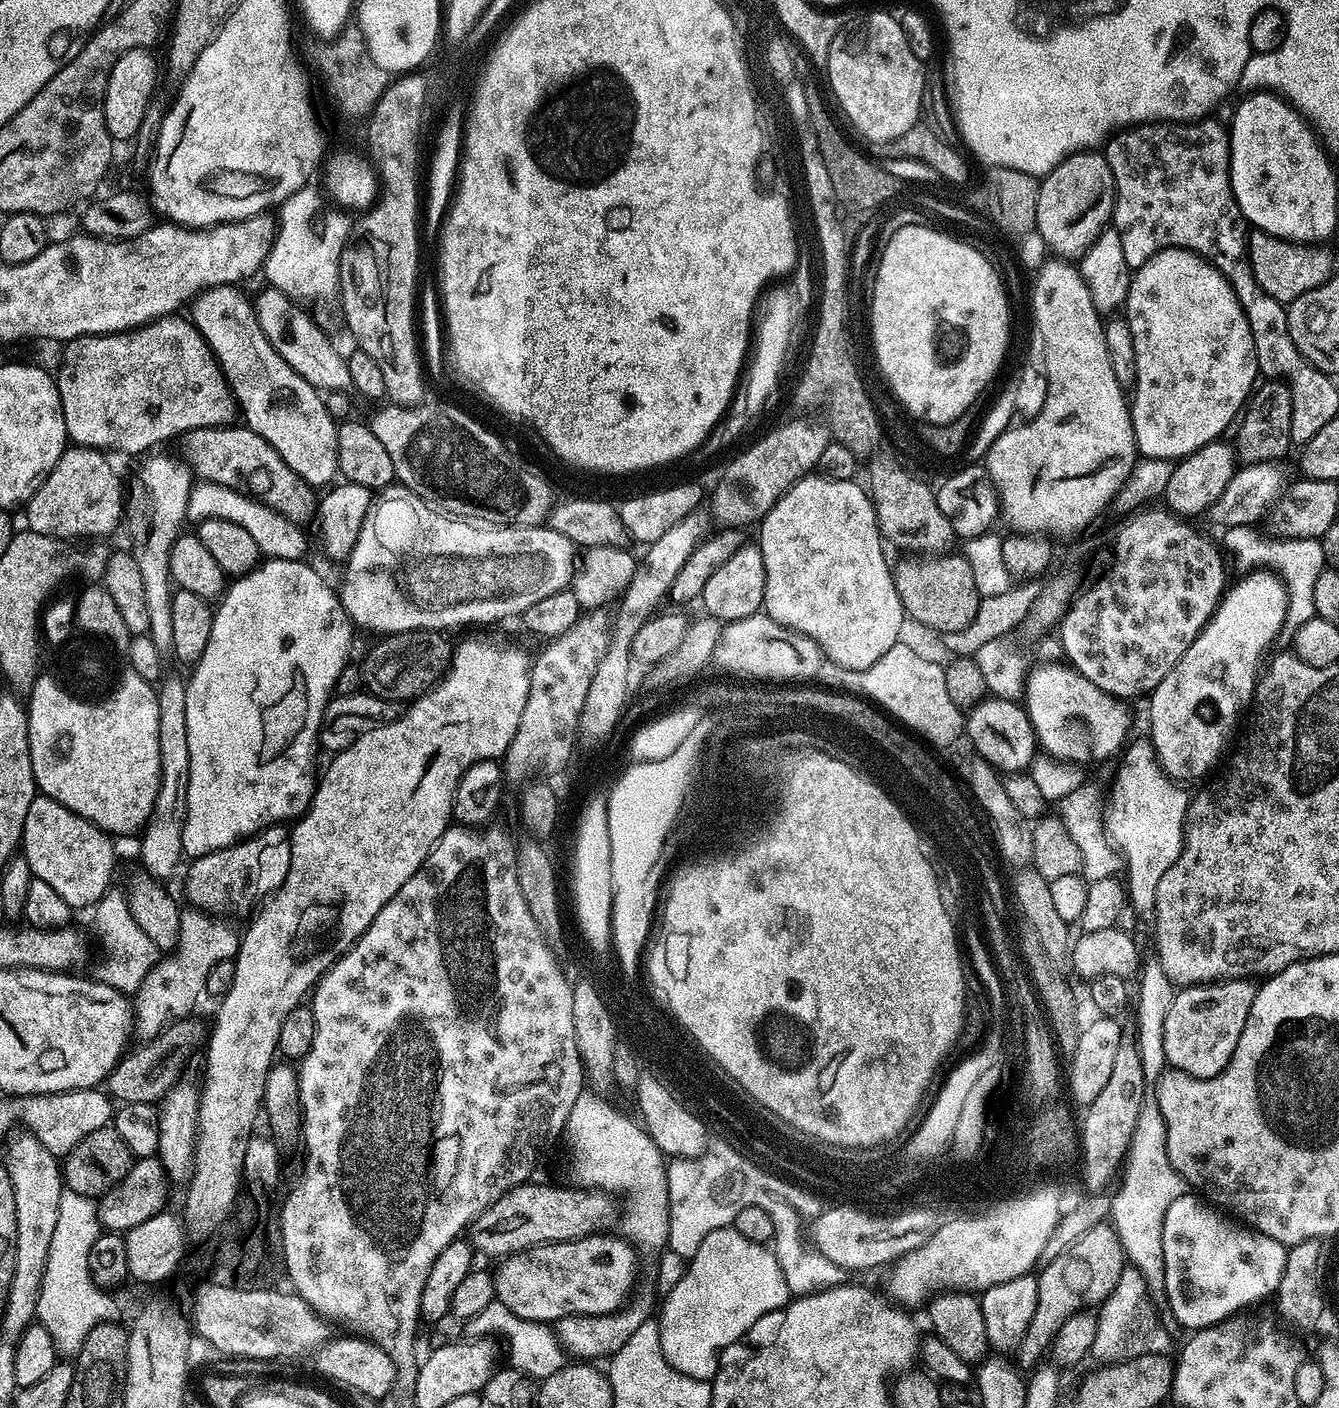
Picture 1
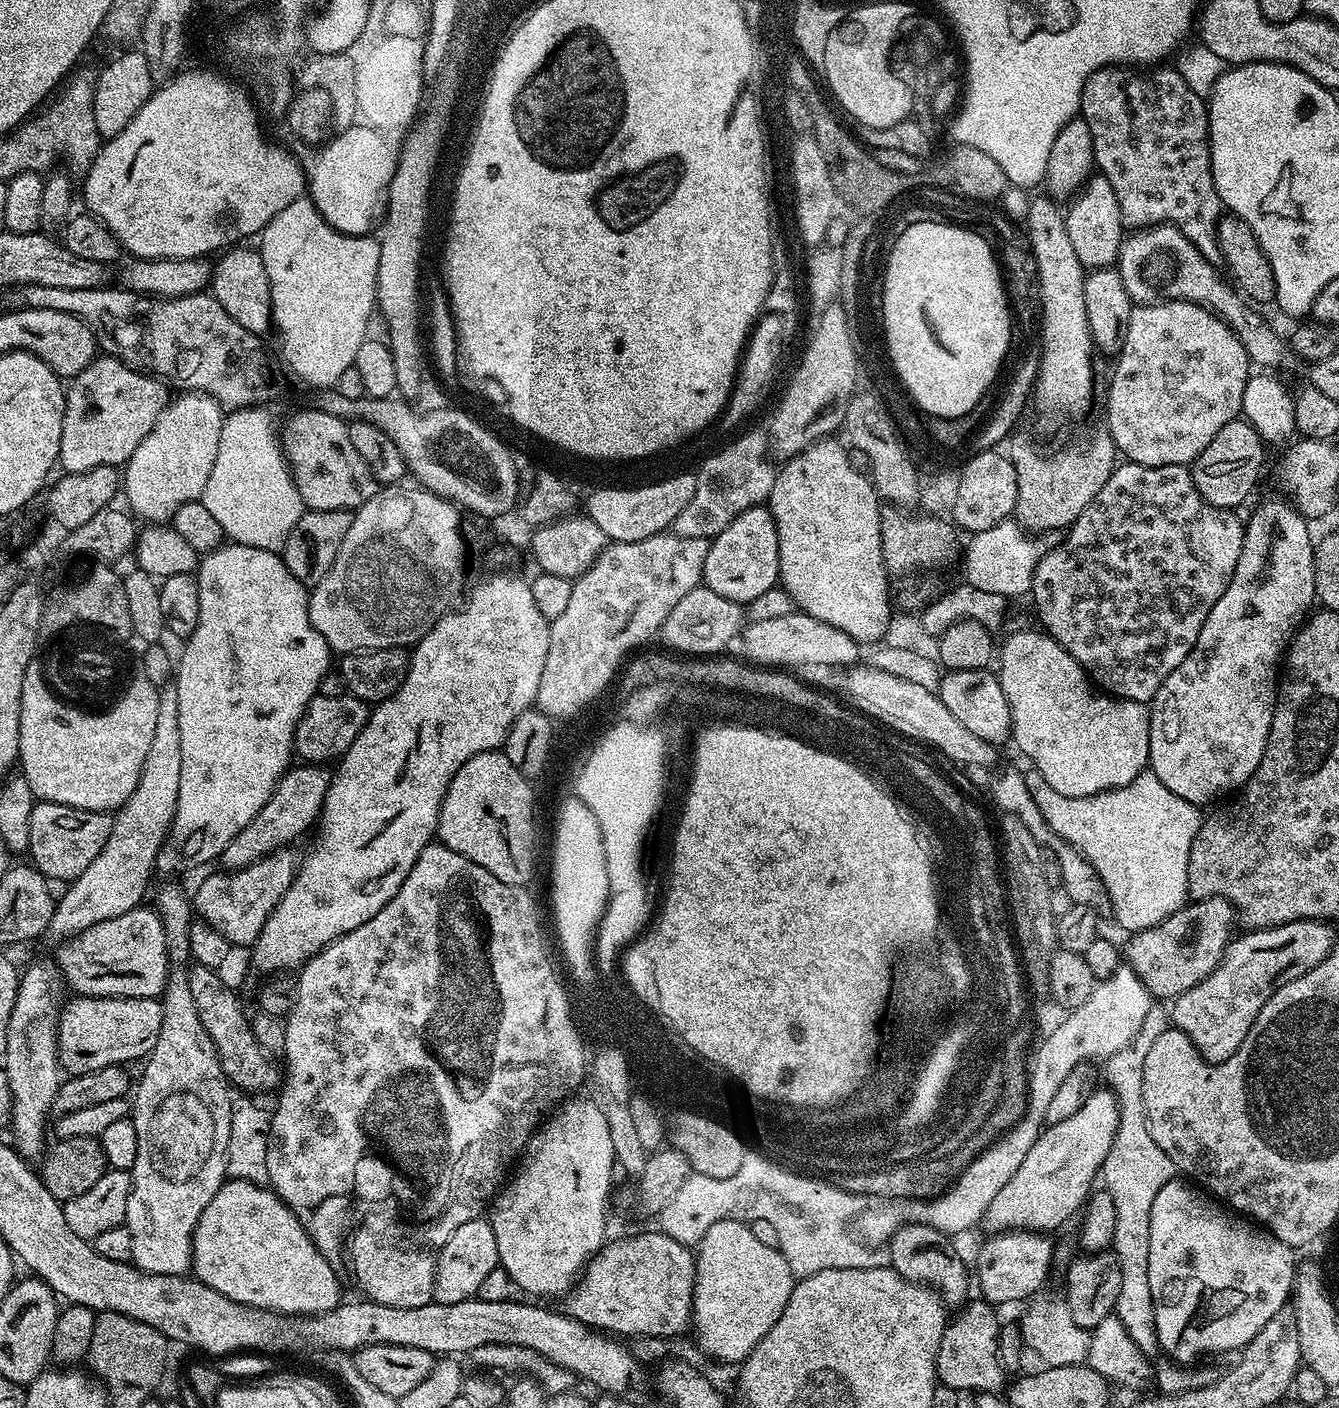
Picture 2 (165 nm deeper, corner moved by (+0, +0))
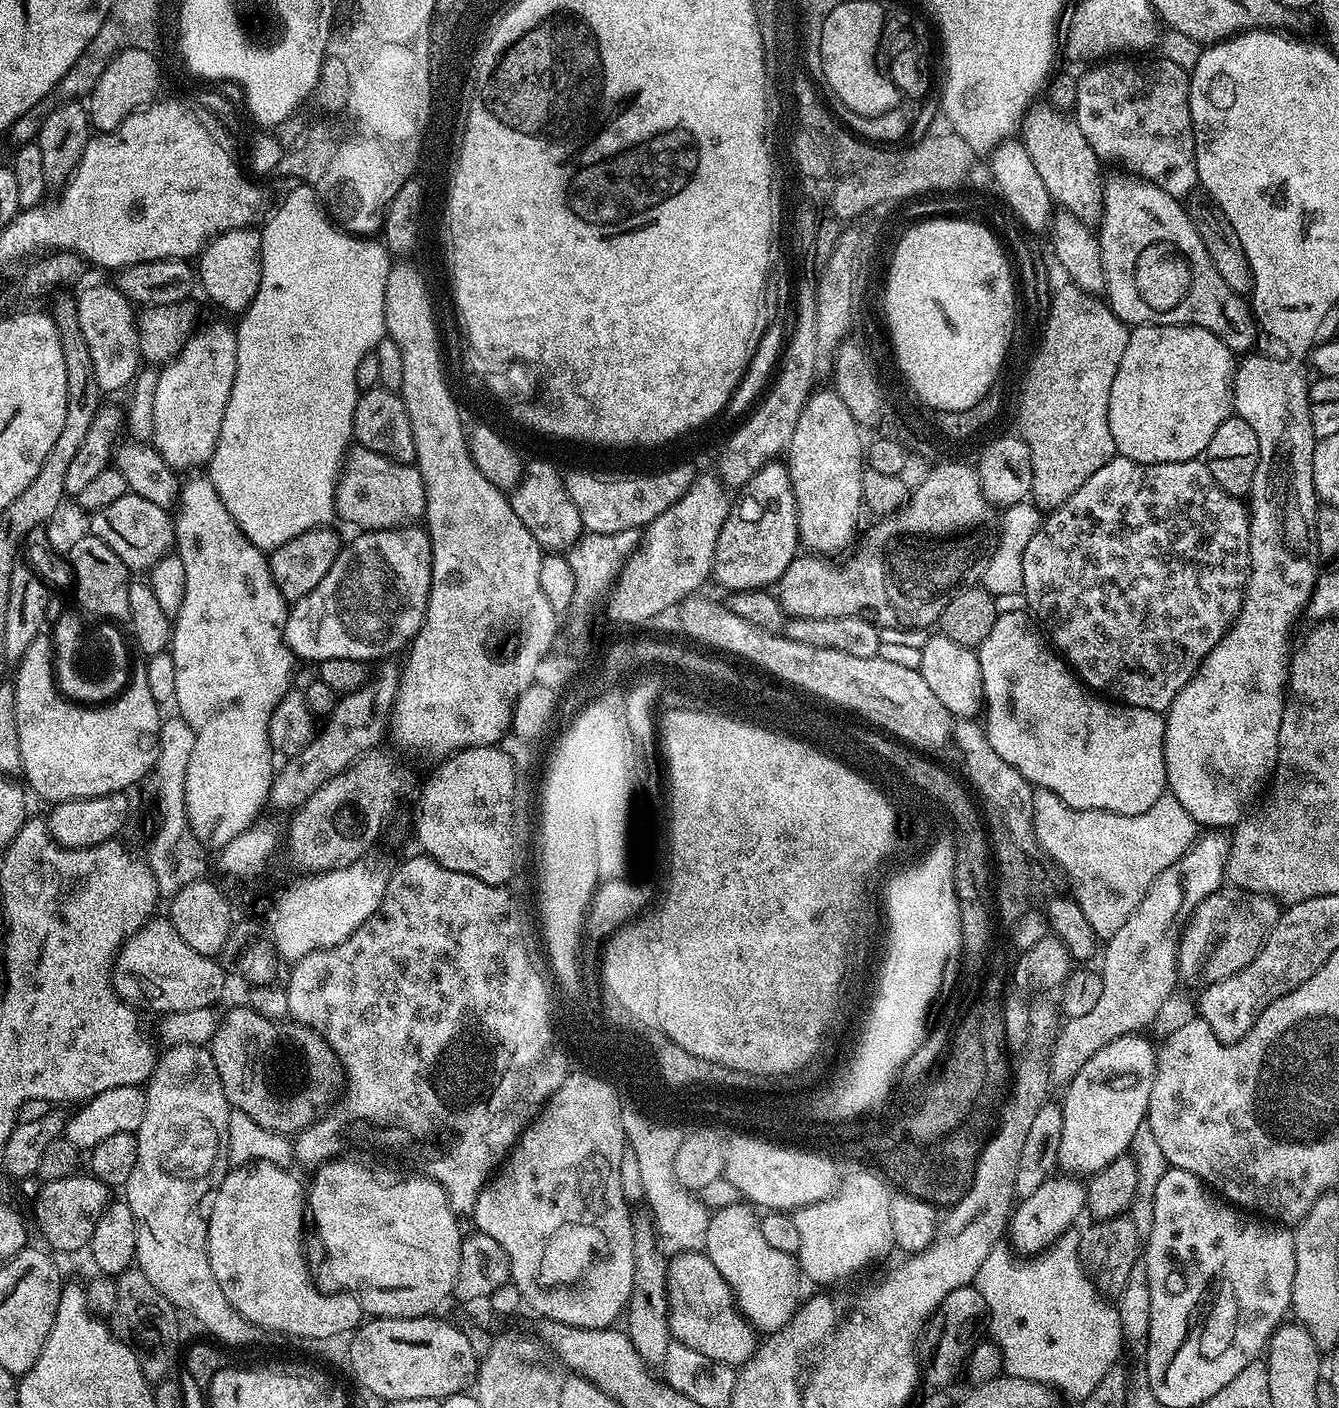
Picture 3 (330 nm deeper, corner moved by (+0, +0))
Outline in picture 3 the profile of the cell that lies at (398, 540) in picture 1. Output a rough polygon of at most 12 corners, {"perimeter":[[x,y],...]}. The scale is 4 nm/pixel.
{"perimeter":[[361,531],[289,607],[293,657],[380,660],[424,621],[432,543]]}

